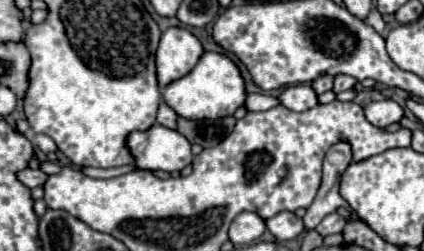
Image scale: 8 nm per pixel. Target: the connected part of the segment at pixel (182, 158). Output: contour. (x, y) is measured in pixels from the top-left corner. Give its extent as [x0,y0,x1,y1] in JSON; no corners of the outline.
[127,124,191,170]

